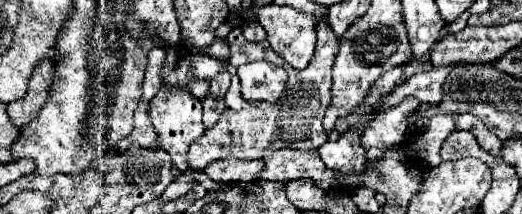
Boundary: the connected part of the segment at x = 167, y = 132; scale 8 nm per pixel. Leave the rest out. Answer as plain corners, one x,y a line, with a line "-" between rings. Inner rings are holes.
164,85
158,95
150,101
148,105
148,115
152,119
154,131
160,137
160,147
164,147
164,151
170,153
172,163
180,169
186,171
188,169
188,147
195,138
199,138
204,133
204,125
202,125
202,103
186,89
186,87
178,87
178,85

